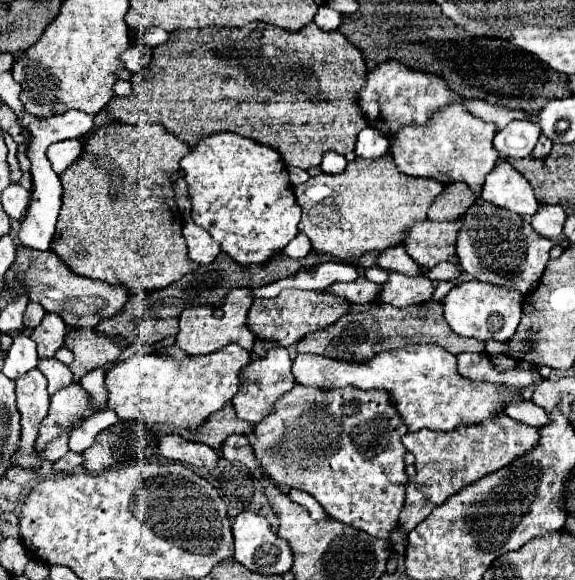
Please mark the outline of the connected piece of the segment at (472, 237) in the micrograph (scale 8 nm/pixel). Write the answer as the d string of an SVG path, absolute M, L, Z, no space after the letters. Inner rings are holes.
M477 202L469 206L469 212L459 218L463 222L461 232L457 234L457 258L461 268L481 282L501 284L509 288L517 288L523 294L537 288L539 278L549 260L549 250L555 242L539 236L527 220L509 212L505 208L497 208L495 204L479 206Z

